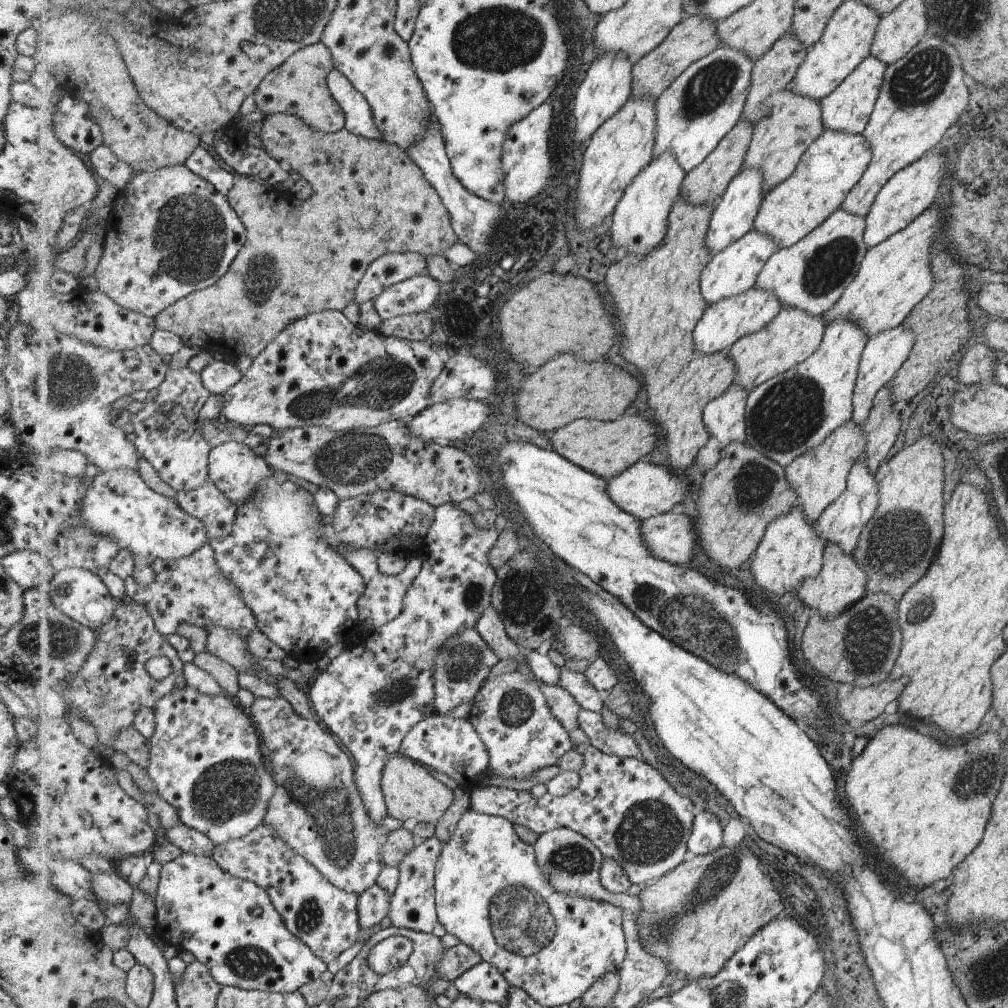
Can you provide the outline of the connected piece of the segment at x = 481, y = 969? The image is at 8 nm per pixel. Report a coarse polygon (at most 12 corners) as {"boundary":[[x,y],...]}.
{"boundary":[[488,962],[455,981],[461,994],[503,1002],[512,986]]}

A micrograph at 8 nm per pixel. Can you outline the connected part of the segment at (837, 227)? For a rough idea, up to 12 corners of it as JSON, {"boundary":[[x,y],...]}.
{"boundary":[[839,208],[774,253],[757,288],[822,316],[869,252],[865,216]]}

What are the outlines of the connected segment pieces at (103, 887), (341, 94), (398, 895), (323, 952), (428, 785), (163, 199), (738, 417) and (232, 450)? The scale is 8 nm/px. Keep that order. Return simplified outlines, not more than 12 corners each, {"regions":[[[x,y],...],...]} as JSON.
{"regions":[[[117,872],[93,874],[104,906],[131,906],[135,887]],[[337,68],[327,76],[348,132],[381,138],[373,109]],[[421,840],[403,860],[392,925],[435,930],[435,864],[444,843]],[[271,824],[216,846],[287,928],[333,962],[362,929],[358,895]],[[400,752],[383,768],[388,814],[439,822],[455,800]],[[186,164],[136,173],[95,270],[156,318],[216,285],[247,240]],[[733,383],[705,407],[705,424],[721,448],[748,439],[750,391]],[[247,444],[212,447],[210,480],[247,504],[274,470]]]}

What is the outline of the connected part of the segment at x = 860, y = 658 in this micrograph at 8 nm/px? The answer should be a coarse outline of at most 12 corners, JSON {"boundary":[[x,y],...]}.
{"boundary":[[868,593],[801,644],[825,678],[887,679],[902,644],[895,602]]}

